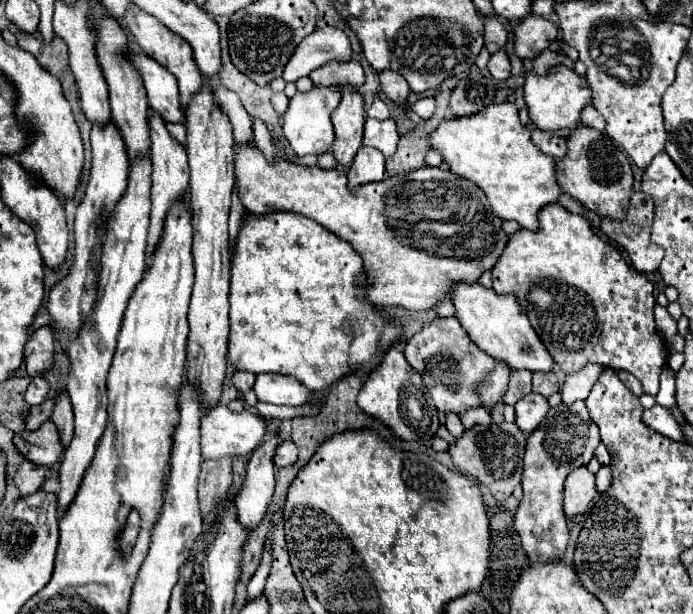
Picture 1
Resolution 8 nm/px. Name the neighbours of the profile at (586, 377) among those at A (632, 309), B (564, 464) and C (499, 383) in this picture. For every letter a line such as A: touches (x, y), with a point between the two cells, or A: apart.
A: touches (586, 364)
B: touches (573, 403)
C: apart

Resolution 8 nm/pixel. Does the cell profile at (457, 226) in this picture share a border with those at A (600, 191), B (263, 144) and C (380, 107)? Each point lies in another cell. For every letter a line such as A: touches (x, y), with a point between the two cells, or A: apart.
A: apart
B: touches (263, 153)
C: apart

